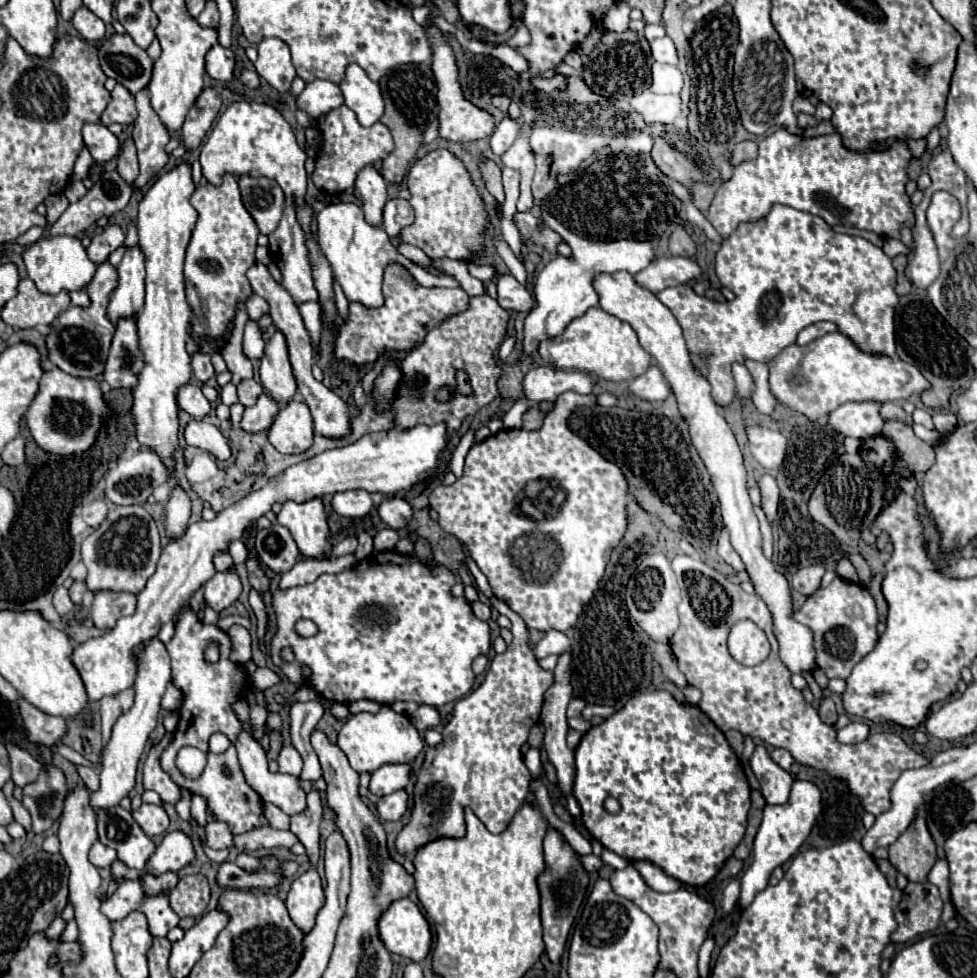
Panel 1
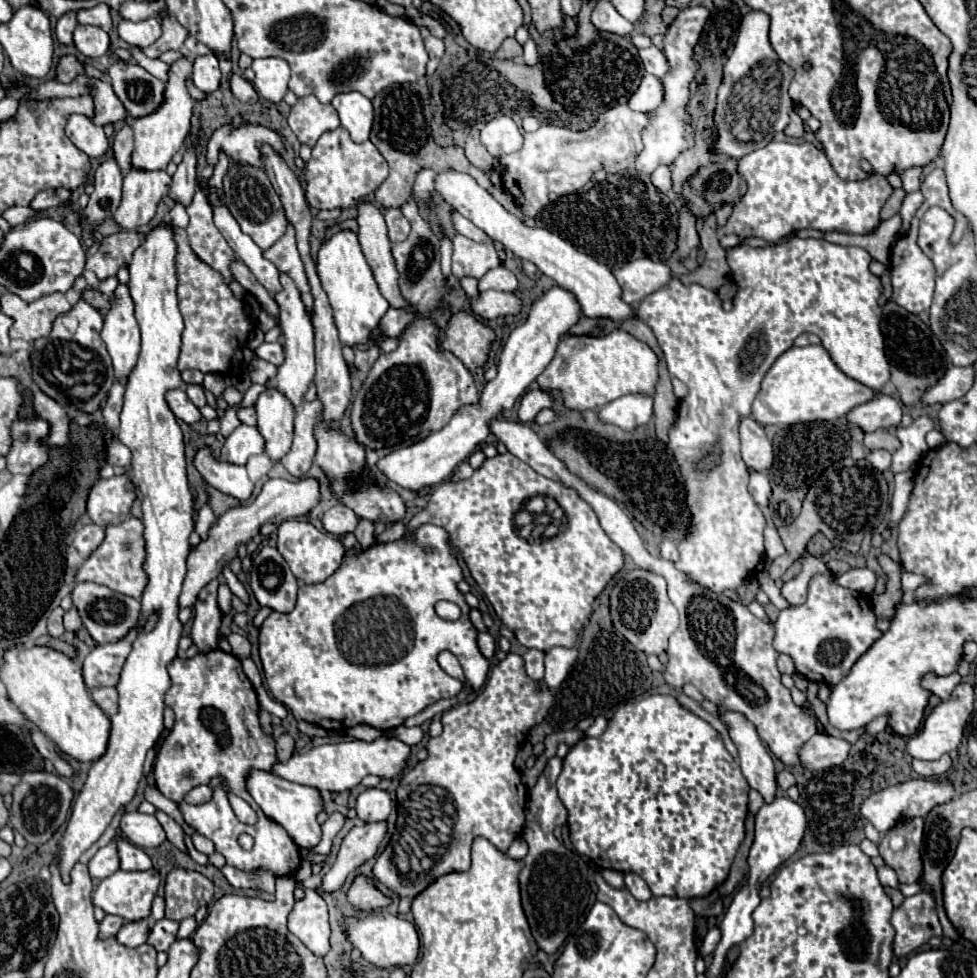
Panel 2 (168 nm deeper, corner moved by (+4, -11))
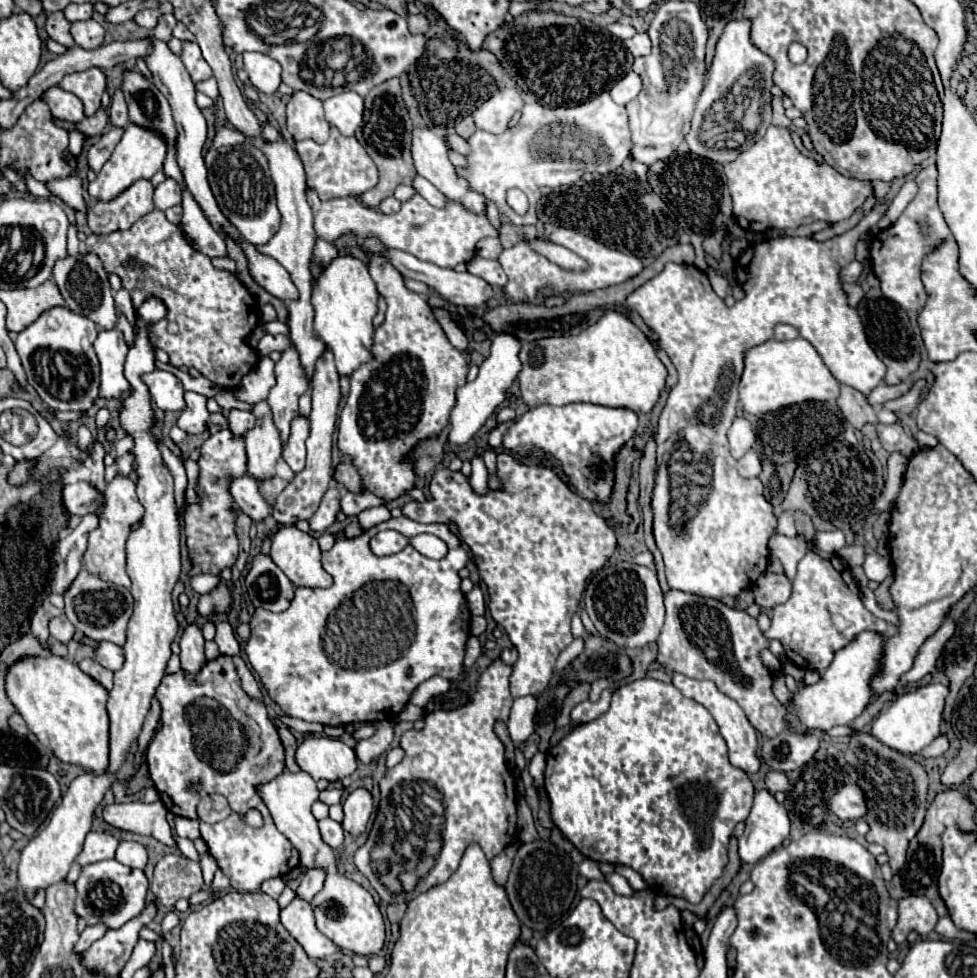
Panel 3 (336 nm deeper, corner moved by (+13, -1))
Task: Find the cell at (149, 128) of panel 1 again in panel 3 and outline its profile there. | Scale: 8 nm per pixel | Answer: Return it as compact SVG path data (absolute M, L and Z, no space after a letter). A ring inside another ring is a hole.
M137 180L115 200L95 202L89 206L87 224L93 234L127 230L153 208L153 184L149 180Z

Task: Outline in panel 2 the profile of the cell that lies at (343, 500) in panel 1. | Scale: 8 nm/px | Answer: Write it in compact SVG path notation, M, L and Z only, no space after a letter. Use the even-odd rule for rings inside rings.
M336 504L332 506L324 516L322 516L322 524L326 528L326 532L330 534L348 534L348 532L354 532L356 526L358 526L360 518L354 514L354 510L350 510L348 506L344 504Z

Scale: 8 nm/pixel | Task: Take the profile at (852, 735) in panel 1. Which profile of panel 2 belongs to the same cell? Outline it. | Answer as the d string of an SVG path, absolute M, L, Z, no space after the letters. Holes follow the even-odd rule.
M828 734L812 736L800 750L800 762L808 770L824 770L842 764L850 754L852 744Z

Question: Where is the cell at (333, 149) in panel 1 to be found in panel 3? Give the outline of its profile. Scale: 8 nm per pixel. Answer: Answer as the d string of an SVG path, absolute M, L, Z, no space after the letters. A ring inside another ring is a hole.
M331 128L331 136L325 144L315 144L313 140L301 140L295 144L301 154L307 182L317 190L321 200L341 198L341 196L361 196L377 184L377 166L367 156L365 148L351 136L341 136L337 128Z

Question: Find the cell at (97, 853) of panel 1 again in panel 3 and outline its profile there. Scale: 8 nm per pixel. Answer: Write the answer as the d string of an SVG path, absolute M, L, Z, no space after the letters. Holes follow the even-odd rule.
M89 832L85 838L85 846L83 846L81 854L77 856L77 862L81 866L85 866L85 864L107 860L107 858L115 858L117 844L119 844L119 840L113 838L111 834Z

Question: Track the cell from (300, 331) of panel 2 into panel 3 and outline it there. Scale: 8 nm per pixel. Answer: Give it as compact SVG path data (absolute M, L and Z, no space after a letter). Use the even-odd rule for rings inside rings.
M295 348L283 352L281 360L275 364L275 376L277 384L271 388L267 404L285 446L285 440L289 440L291 422L299 416L299 396L309 388Z

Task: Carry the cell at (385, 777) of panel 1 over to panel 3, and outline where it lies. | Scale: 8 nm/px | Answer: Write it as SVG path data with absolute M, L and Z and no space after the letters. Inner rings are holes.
M357 788L355 792L351 792L343 804L343 830L349 832L351 836L359 836L365 826L367 820L371 816L373 810L373 798L365 788Z

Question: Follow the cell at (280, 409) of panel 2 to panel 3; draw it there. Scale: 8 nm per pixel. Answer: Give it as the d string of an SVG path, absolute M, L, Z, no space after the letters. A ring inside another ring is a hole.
M257 402L253 410L257 424L245 436L247 472L257 482L275 476L275 464L281 458L281 438L273 424L273 414L267 402Z

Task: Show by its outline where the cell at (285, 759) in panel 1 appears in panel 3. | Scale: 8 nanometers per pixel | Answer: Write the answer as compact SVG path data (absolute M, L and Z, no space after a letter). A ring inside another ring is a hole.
M309 736L303 744L299 744L295 758L297 758L297 764L301 766L301 770L305 770L307 774L311 774L315 780L325 778L329 782L337 782L341 778L351 776L355 772L355 768L357 768L353 748L349 748L341 740L327 738L327 736Z

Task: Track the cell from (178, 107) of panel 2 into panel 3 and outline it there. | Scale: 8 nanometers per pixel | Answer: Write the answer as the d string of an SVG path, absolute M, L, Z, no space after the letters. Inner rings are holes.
M129 124L123 138L121 138L121 142L117 144L113 156L109 158L109 162L101 168L97 178L93 182L89 182L89 186L87 186L89 196L95 198L95 200L101 200L101 202L109 202L109 200L117 198L133 182L151 180L153 174L163 168L165 152L167 152L167 146L165 146L165 142L159 134L155 134L151 130L145 130L137 124Z

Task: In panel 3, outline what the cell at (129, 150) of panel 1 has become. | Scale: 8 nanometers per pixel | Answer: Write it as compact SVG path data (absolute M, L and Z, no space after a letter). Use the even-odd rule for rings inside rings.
M117 88L115 94L113 94L113 98L111 98L109 118L111 118L111 124L113 124L113 126L125 126L125 124L129 124L127 104L125 104L125 96L123 96L121 88Z

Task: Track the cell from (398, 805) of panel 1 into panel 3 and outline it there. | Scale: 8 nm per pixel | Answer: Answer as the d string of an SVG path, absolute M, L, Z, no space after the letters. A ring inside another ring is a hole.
M319 868L307 870L301 876L301 882L299 882L299 888L295 890L295 896L303 898L303 900L313 900L313 896L323 888L323 880L325 880L323 870L319 870Z

